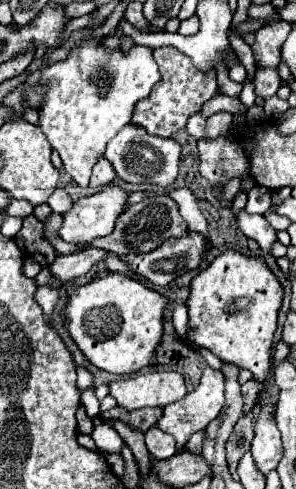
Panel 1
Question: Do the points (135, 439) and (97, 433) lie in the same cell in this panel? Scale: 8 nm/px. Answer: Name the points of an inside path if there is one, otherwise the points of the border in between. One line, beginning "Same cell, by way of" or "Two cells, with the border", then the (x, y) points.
Two cells, with the border (104, 423), (111, 424), (113, 428), (115, 428), (115, 430), (119, 433), (119, 436), (121, 436), (121, 438), (124, 440), (125, 445)

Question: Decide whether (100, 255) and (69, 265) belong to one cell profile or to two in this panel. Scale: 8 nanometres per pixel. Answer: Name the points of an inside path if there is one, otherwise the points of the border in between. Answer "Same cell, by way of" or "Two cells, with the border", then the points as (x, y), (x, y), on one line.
Same cell, by way of (84, 256)

